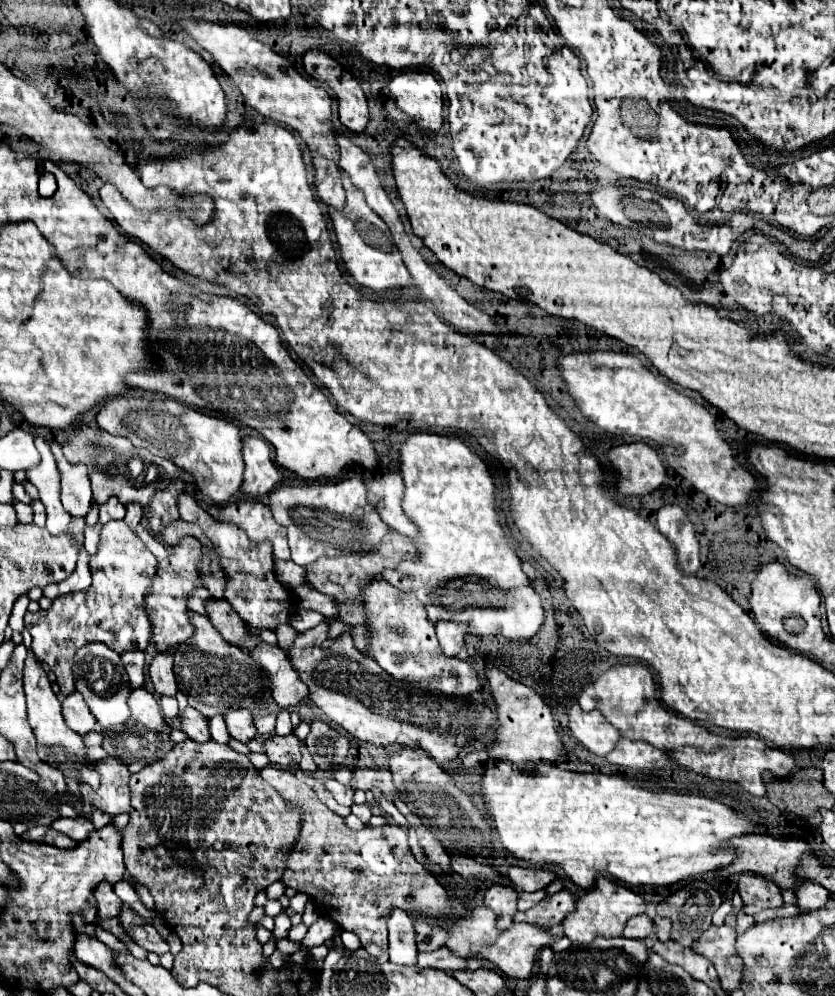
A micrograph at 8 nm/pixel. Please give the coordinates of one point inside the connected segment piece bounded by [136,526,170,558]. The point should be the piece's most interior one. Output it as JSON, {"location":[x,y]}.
{"location":[155,546]}

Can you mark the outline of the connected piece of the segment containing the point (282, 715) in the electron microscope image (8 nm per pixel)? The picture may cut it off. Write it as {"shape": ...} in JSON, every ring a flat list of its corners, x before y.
{"shape":[[280,710,278,712,278,720,276,720,276,734,278,736,286,736,292,730,294,728,292,728,292,722,290,722,290,712,288,710]]}

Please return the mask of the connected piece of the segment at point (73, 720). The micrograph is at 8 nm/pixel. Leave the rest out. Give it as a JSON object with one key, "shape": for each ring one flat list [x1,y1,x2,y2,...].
{"shape":[[72,692,70,696,64,698,62,714,64,714,66,724,74,732,78,732,80,736,84,736,84,734,88,734,88,732,98,728,98,720,94,720,92,712,86,708,86,702,82,700,80,692]]}

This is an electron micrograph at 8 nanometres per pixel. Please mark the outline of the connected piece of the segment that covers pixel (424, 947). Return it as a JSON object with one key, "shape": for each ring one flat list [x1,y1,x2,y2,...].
{"shape":[[478,906,478,908,474,908,472,912,468,912,466,922,456,924,456,926,452,926,450,930,424,924,422,932,418,932,416,942,418,942,418,948,420,948,422,952,430,952,430,950,436,950,436,948,440,948,440,946,448,946,448,948,452,948,458,956,470,958,470,956,474,956,474,954,480,954,480,956,492,960,506,976,528,980,528,978,532,976,534,962,538,960,542,948,544,948,544,946,550,946,550,944,554,942,554,934,552,934,550,928,542,928,542,926,526,924,526,922,518,922,518,924,514,924,514,926,508,928,508,930,500,930,500,928,496,926,496,916,494,916,494,912,490,912,490,908,486,908,486,906]]}

